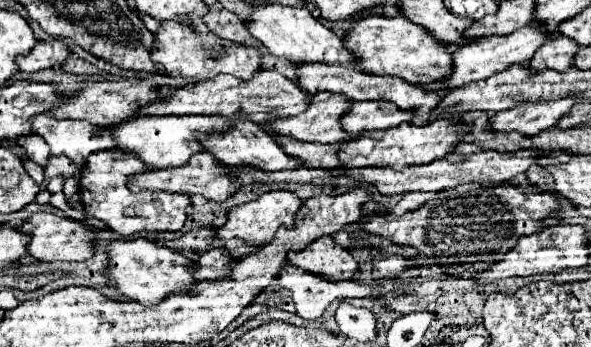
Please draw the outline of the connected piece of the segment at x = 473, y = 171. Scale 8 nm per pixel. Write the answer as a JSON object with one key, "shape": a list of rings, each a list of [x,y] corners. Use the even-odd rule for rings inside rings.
{"shape":[[[480,151],[472,155],[454,155],[448,159],[440,159],[428,165],[414,165],[414,167],[404,167],[402,171],[390,169],[390,167],[370,167],[370,169],[348,169],[346,175],[358,183],[368,183],[374,185],[382,195],[392,197],[408,191],[442,191],[442,189],[454,189],[458,185],[470,183],[470,181],[510,181],[518,173],[526,173],[532,165],[536,165],[538,157],[558,157],[562,163],[568,161],[572,153],[568,151],[554,151],[554,153],[540,153],[540,151],[518,151],[518,153],[500,153],[500,151]]]}

